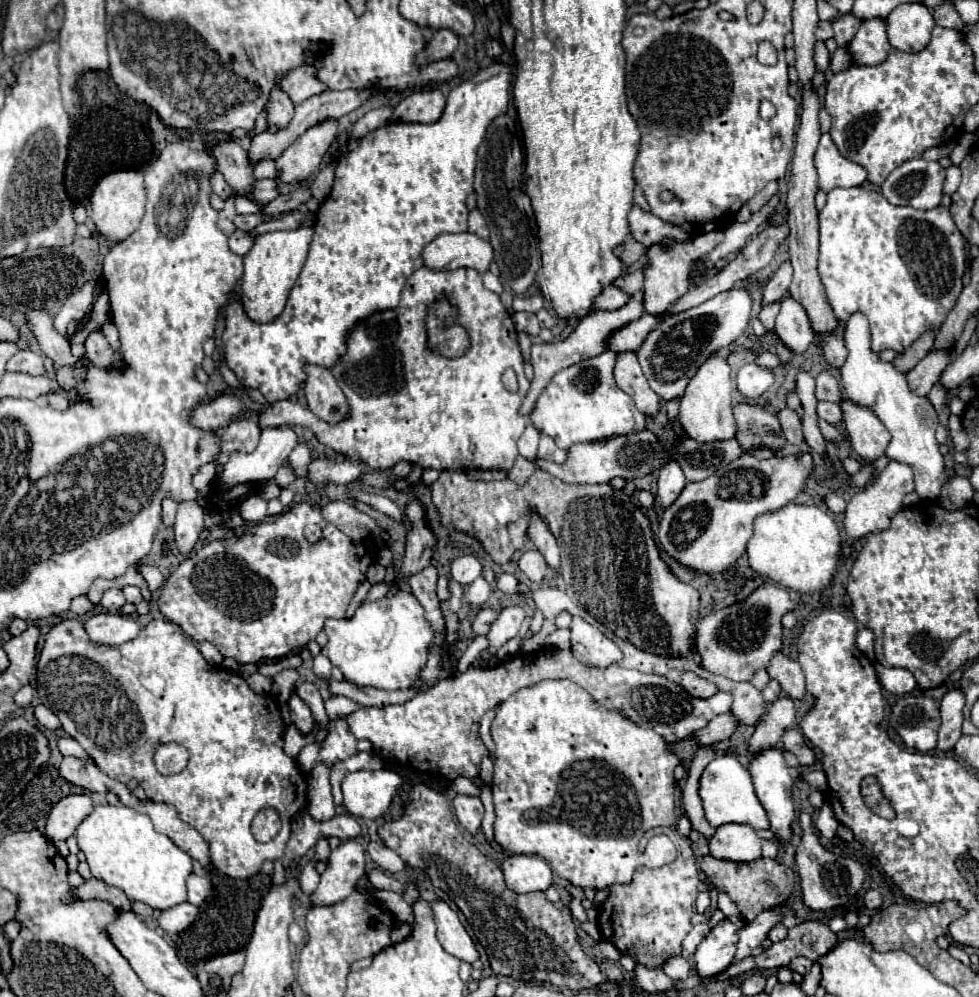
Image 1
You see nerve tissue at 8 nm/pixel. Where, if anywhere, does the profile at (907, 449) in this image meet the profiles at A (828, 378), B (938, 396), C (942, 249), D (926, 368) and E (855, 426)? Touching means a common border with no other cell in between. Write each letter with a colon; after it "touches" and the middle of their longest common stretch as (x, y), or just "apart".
A: touches (840, 385)
B: touches (933, 404)
C: touches (844, 335)
D: touches (910, 388)
E: touches (876, 416)

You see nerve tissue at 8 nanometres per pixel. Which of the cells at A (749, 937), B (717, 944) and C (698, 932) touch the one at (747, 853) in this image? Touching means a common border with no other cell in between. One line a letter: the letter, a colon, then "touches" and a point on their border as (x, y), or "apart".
A: apart
B: apart
C: apart

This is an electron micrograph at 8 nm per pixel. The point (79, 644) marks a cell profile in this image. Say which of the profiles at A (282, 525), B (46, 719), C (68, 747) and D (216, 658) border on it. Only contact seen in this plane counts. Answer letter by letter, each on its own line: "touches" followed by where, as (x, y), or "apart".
A: touches (182, 630)
B: touches (52, 711)
C: touches (82, 748)
D: touches (205, 658)

